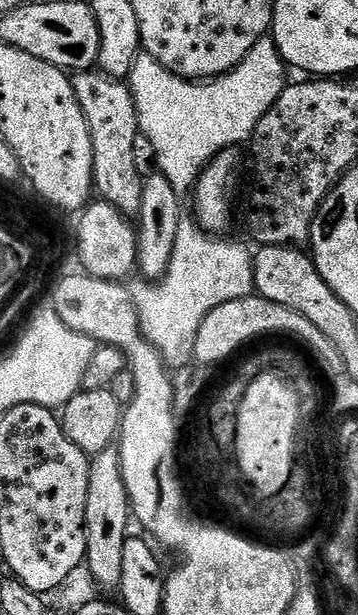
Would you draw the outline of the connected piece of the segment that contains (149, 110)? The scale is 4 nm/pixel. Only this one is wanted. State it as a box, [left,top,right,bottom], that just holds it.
[130,37,286,196]

